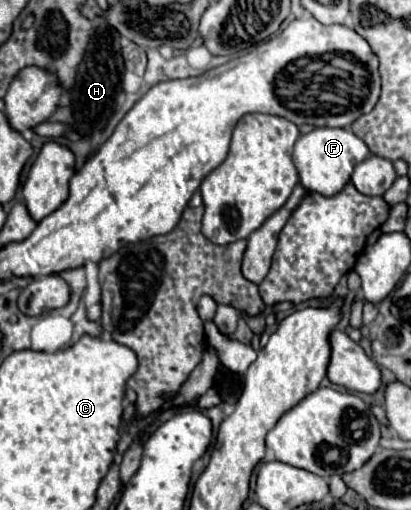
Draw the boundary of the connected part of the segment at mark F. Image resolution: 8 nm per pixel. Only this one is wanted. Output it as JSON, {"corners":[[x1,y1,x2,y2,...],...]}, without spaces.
{"corners":[[313,128,309,134,299,136,293,150,293,162,305,190,323,196,335,196,351,178,355,164,369,156,367,144,357,138,349,128]]}

